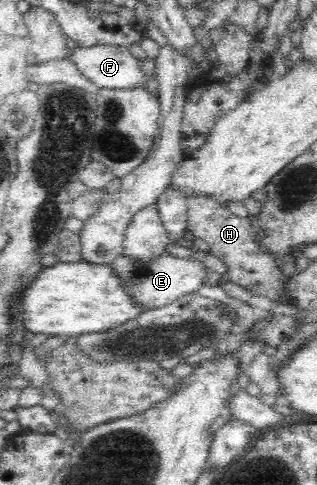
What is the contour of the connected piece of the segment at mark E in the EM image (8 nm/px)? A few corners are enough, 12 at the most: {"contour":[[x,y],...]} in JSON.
{"contour":[[163,253],[119,255],[111,264],[127,293],[150,309],[207,283],[201,261]]}

